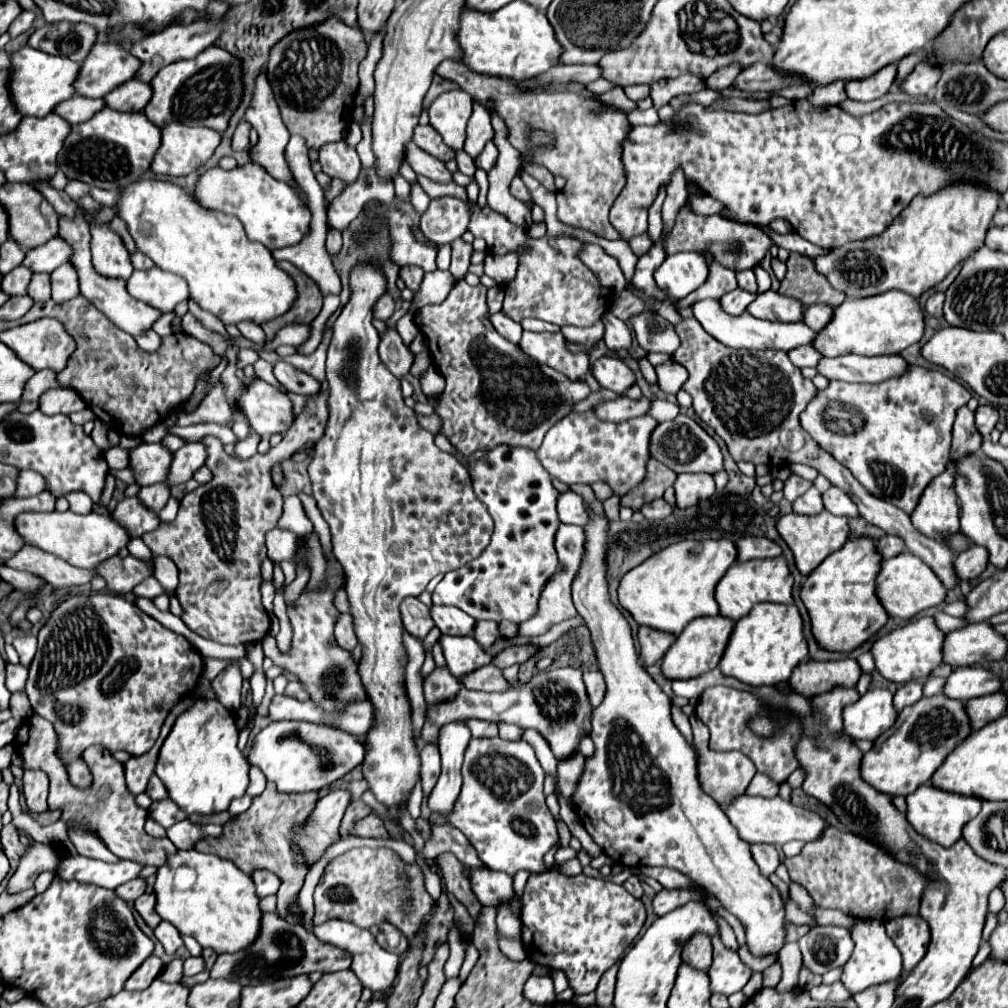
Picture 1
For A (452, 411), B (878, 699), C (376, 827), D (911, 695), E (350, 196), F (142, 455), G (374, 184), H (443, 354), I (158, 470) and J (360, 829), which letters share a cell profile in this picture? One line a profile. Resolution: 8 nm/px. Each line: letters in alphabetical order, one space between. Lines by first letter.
A H
B
C J
D
E G
F I

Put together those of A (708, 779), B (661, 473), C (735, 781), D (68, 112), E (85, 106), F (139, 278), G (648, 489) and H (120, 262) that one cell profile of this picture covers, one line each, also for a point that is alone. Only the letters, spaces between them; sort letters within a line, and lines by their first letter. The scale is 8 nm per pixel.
A C
B G
D E
F
H

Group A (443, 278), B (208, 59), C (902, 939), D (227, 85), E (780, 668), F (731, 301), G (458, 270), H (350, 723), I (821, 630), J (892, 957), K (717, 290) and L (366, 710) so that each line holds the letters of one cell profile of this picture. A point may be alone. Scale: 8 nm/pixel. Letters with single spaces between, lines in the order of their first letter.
A
B D
C
E
F
G
H L
I
J
K

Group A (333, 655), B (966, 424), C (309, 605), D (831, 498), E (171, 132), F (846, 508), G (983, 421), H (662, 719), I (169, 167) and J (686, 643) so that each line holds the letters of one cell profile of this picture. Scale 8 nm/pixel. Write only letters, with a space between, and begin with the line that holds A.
A C
B
D F
E I
G
H
J

